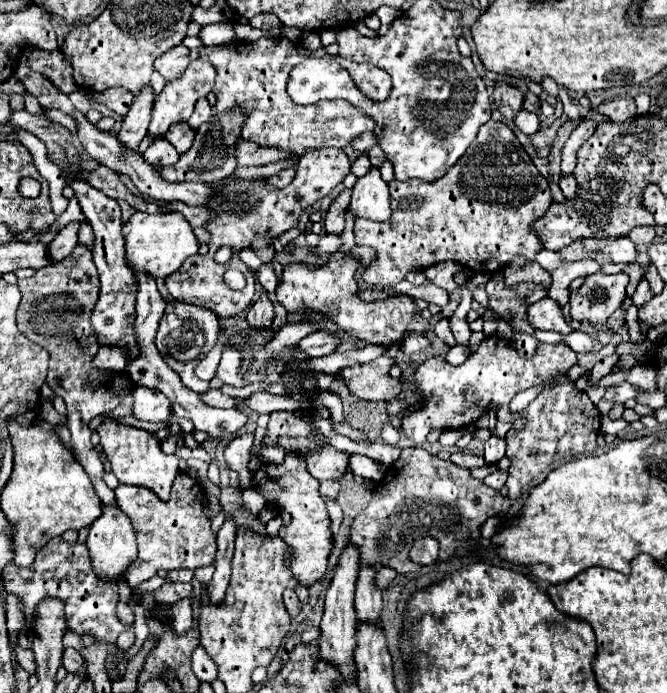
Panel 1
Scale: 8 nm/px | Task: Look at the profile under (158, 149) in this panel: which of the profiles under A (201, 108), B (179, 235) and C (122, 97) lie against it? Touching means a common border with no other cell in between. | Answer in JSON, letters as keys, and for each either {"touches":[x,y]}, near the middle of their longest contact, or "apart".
{"A":"apart","B":"apart","C":"apart"}

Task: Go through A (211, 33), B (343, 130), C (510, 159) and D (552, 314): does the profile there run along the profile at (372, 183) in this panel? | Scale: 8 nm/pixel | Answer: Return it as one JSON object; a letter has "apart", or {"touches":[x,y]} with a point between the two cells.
{"A":"apart","B":"apart","C":{"touches":[389,206]},"D":"apart"}

